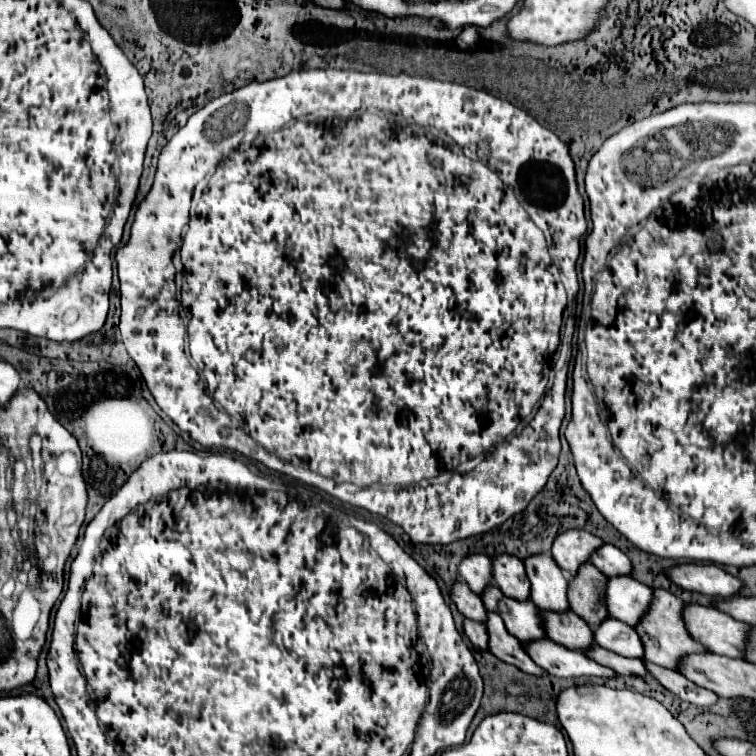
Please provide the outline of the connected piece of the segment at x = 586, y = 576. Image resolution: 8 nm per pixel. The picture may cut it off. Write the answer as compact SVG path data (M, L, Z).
M582 564L578 574L570 580L568 588L570 608L592 628L596 628L600 620L610 618L604 602L606 584L608 576L604 576L598 568L594 568L594 564Z

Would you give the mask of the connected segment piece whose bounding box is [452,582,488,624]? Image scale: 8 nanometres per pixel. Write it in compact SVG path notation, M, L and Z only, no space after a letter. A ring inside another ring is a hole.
M456 582L454 588L452 588L452 600L454 604L458 606L458 610L470 618L470 620L476 620L476 622L486 622L486 616L488 616L488 610L482 602L482 598L474 592L470 592L468 584L462 584L462 582Z

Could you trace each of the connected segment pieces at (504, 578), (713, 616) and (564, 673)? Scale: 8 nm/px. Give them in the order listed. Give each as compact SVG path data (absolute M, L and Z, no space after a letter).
M500 554L494 558L494 580L496 586L514 600L528 600L530 598L530 580L526 576L522 560L516 556Z
M688 604L684 618L690 634L710 652L728 658L744 658L746 644L754 628L752 624L738 622L714 606L700 604Z
M534 640L524 644L530 658L542 666L548 674L558 678L576 678L576 676L598 676L598 678L614 678L616 672L600 666L582 650L570 650L552 640Z

